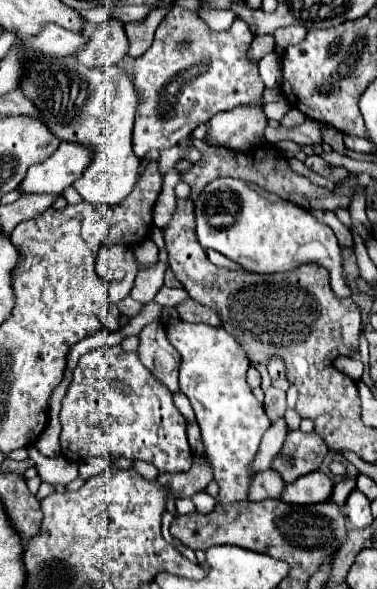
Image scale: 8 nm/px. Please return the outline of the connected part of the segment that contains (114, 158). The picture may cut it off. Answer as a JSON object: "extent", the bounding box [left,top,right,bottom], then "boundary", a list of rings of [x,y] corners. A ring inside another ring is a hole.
{"extent":[22,57,140,207],"boundary":[[[76,57],[44,59],[44,63],[32,61],[26,67],[26,81],[22,83],[22,93],[36,103],[46,121],[46,127],[62,141],[88,141],[96,149],[96,159],[92,159],[92,167],[88,167],[88,171],[84,171],[84,175],[72,185],[86,203],[114,207],[122,199],[126,199],[136,185],[140,161],[136,161],[136,155],[132,155],[132,131],[138,111],[138,97],[133,86],[133,81],[128,79],[128,75],[118,65],[88,69],[80,67],[76,63]]]}

